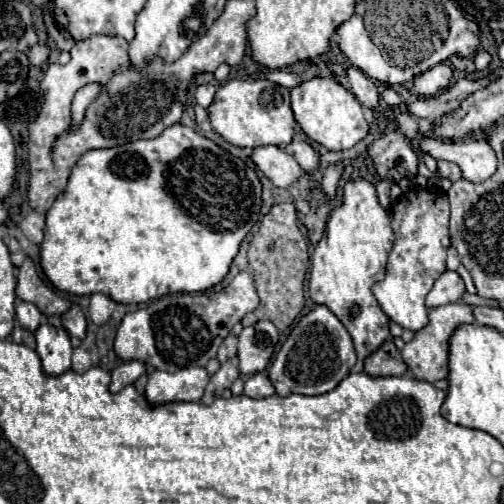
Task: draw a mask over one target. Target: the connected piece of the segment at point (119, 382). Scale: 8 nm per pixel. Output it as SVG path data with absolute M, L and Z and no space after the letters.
M123 362L111 370L111 382L109 382L109 392L119 392L123 386L133 384L141 374L145 374L145 364L143 362Z

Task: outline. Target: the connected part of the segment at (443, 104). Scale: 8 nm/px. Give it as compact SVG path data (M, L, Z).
M491 72L489 76L477 78L477 80L457 78L445 92L439 92L439 94L429 96L429 98L419 98L419 100L411 102L407 106L407 110L419 122L423 134L431 132L441 122L443 116L453 114L467 96L489 86L491 82L495 82L495 78L497 78L497 72Z

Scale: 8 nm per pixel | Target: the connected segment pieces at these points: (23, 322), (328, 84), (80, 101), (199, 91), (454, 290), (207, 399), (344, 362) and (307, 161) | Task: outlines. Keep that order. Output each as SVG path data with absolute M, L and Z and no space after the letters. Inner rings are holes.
M17 300L17 306L15 306L15 314L17 314L17 322L21 328L29 330L29 332L35 332L37 326L41 324L41 312L35 304L31 302L23 302L23 300Z
M317 76L291 88L291 110L301 130L327 150L349 150L369 132L369 124L363 116L359 100L339 82L335 82L335 78Z
M91 82L91 84L87 84L75 92L73 104L71 104L71 124L69 124L71 132L75 132L81 126L81 122L85 118L85 110L101 94L101 90L103 90L103 86L99 82Z
M203 84L203 86L197 86L197 88L195 88L195 100L197 100L201 106L207 108L207 106L213 102L213 98L215 98L215 86Z
M443 272L437 280L433 290L427 294L425 298L425 306L427 308L437 308L443 304L451 304L451 302L459 302L461 296L465 292L465 284L459 278L457 272Z
M229 358L225 364L221 364L221 368L209 378L209 384L205 388L205 394L201 398L203 404L211 404L217 396L221 396L221 392L225 388L229 388L237 378L239 378L239 370L237 370L239 360L237 358Z
M315 306L295 324L281 350L275 354L275 360L269 366L269 378L279 396L295 392L317 396L333 390L349 374L355 360L357 356L347 328L327 306Z
M293 140L293 142L289 142L283 150L285 150L287 154L291 154L305 172L317 170L317 166L319 166L319 156L315 154L315 150L313 150L307 142L303 142L303 140Z

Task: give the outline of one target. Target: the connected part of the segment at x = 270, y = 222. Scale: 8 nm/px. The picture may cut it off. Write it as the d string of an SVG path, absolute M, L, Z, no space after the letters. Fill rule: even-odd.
M277 204L273 206L261 220L259 230L253 234L249 242L247 260L253 270L255 288L261 298L261 304L255 312L247 314L241 324L251 326L259 320L269 320L277 326L279 332L291 328L303 308L303 278L309 266L309 252L307 242L301 236L297 222L295 222L295 208L293 204Z

